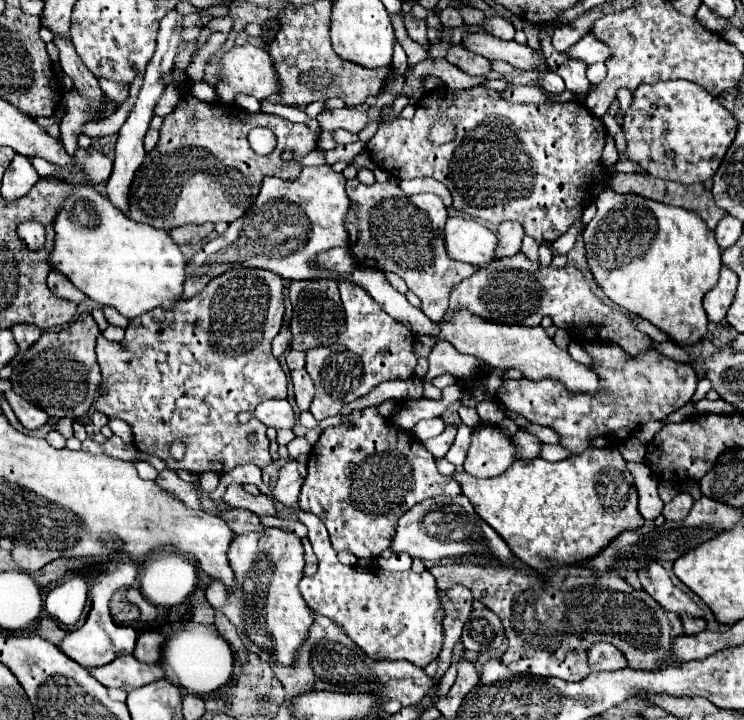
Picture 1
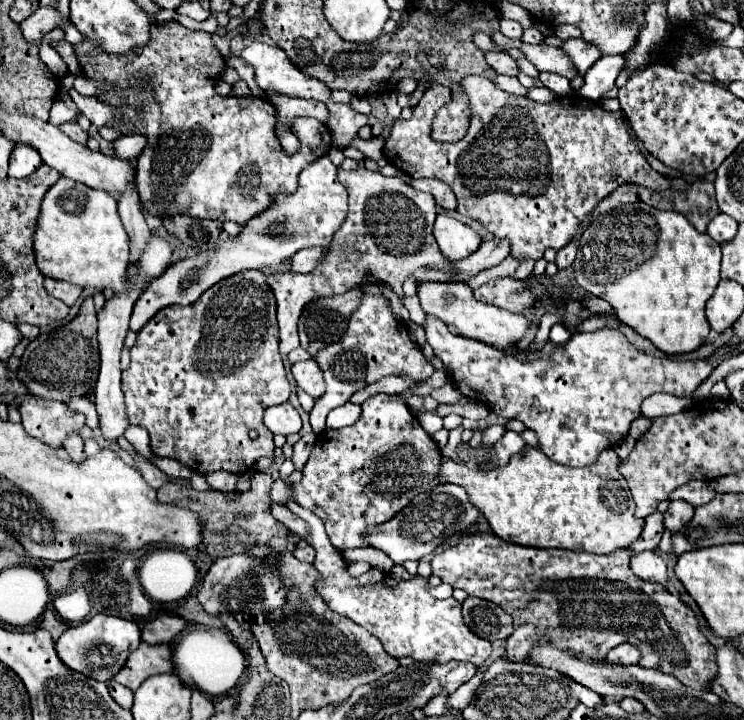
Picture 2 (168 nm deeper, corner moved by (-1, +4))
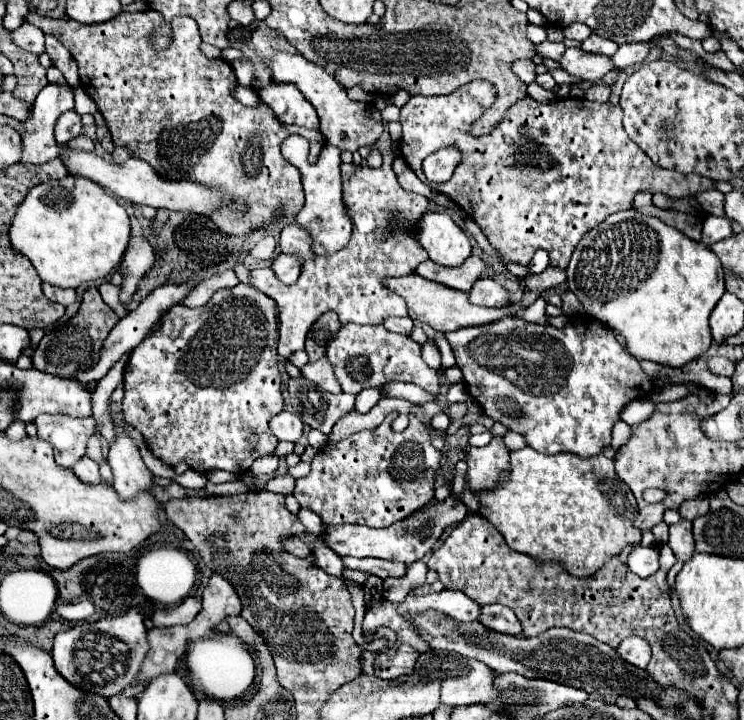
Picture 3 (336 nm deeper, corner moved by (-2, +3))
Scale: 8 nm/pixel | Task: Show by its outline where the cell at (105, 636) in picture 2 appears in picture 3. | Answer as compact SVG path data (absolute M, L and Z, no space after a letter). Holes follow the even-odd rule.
M130 609L120 617L106 617L96 623L82 623L62 631L54 639L52 657L58 673L78 689L112 697L134 683L138 665L146 655L146 627L140 609Z

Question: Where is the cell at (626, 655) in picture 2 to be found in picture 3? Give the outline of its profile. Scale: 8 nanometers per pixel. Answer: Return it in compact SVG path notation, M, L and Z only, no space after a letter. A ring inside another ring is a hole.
M626 637L616 651L622 659L626 659L628 663L640 669L646 669L650 661L650 645L642 637Z

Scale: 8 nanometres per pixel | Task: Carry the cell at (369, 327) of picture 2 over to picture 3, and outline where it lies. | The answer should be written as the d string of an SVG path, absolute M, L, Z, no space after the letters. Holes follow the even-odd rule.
M342 325L334 341L328 345L326 357L346 393L358 395L366 387L382 387L392 381L414 383L424 387L428 393L438 393L440 389L440 375L422 361L420 345L408 335L388 331L384 325Z

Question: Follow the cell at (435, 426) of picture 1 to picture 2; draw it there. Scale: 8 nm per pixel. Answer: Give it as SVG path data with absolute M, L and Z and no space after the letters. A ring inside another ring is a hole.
M425 412L425 414L419 418L419 424L423 426L423 430L425 430L429 436L433 436L437 430L443 428L441 416L437 416L437 414L433 414L433 412Z

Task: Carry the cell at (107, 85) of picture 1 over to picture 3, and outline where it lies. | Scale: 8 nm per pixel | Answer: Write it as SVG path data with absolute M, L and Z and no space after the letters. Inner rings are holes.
M24 21L16 31L12 31L12 39L18 47L30 51L30 53L44 53L44 33L36 25Z

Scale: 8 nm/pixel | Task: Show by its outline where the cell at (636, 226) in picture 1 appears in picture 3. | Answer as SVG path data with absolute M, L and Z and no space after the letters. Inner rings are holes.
M636 209L610 215L582 237L572 253L566 273L568 289L582 301L588 315L620 331L626 337L628 353L636 359L682 367L708 351L712 343L708 317L724 293L722 265L710 247L688 239L682 231L666 225L664 221Z

